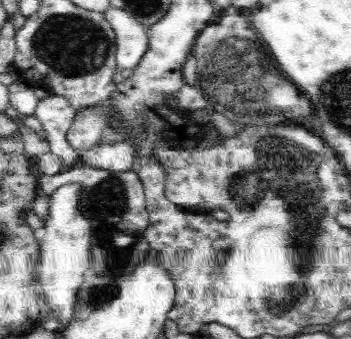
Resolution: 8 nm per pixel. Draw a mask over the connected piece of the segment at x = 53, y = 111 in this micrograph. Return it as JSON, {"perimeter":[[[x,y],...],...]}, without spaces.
{"perimeter":[[[52,95],[38,99],[33,116],[38,118],[45,130],[51,153],[68,168],[70,156],[74,154],[67,144],[65,136],[75,117],[76,108],[72,108],[63,96]]]}

